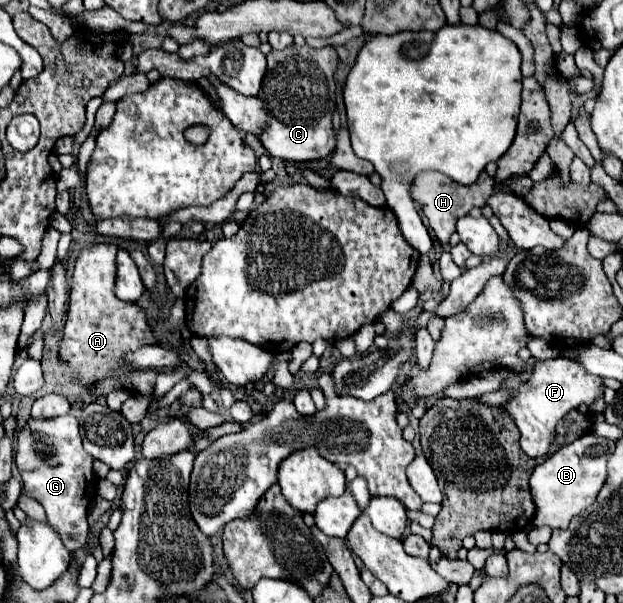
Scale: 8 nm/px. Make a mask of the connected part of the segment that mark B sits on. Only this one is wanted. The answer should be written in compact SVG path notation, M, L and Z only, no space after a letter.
M587 433L573 443L561 447L557 453L539 463L529 479L531 497L535 499L533 525L547 525L551 529L567 529L569 521L589 507L607 479L607 453L603 449L603 437Z

